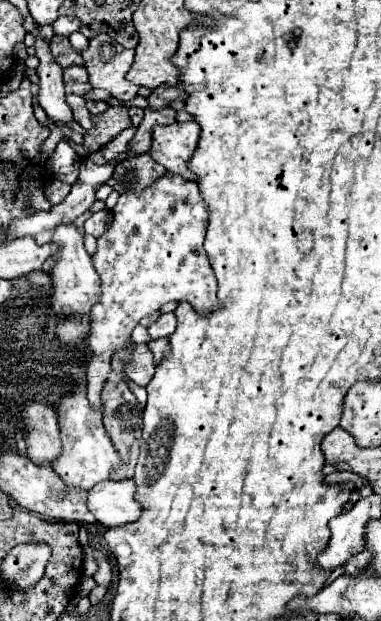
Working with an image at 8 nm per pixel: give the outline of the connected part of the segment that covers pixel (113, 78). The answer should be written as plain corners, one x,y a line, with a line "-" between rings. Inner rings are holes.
100,34
90,40
88,50
82,52
82,58
94,88
108,90
120,102
136,98
140,86
126,80
126,72
134,62
134,50
126,50
114,38

